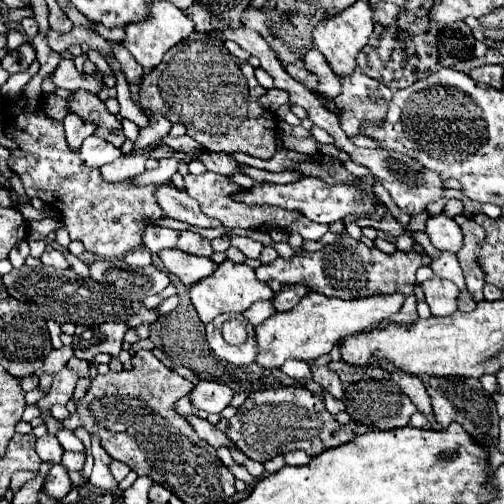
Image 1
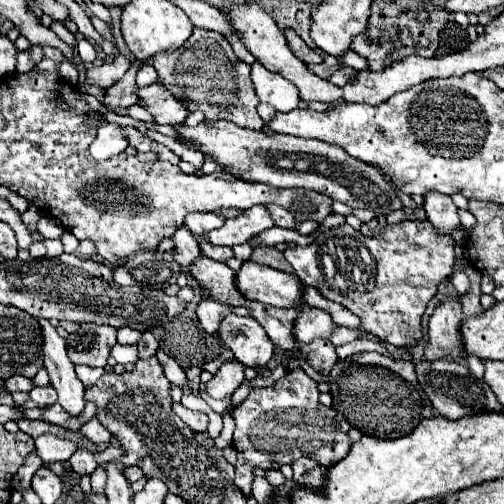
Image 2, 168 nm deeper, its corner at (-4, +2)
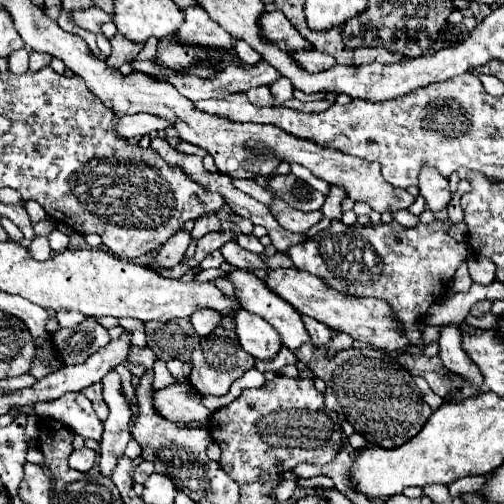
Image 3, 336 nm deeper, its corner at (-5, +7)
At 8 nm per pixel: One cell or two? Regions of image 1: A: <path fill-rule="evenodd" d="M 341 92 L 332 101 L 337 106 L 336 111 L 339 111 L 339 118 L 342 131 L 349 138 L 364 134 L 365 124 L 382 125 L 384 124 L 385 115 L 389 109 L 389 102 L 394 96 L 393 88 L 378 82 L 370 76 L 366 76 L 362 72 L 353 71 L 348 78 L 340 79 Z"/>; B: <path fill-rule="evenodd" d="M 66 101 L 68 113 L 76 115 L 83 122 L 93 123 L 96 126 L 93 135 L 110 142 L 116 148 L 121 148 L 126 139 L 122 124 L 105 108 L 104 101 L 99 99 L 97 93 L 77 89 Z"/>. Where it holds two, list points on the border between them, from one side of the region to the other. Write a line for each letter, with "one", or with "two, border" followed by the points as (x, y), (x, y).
A: one
B: one

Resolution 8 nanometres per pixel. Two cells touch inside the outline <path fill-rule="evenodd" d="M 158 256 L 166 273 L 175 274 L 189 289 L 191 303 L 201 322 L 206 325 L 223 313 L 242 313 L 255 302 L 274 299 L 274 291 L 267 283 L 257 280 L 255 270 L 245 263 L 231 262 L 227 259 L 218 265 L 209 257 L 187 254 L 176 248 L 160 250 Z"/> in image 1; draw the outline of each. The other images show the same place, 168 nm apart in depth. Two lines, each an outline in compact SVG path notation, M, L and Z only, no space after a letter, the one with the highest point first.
M176 248L160 250L158 256L166 273L175 274L188 289L199 280L213 274L218 266L209 257L187 254Z
M221 262L215 272L199 280L189 288L191 303L206 325L223 313L242 313L251 304L260 300L274 299L274 291L267 283L261 283L255 276L255 270L245 263Z

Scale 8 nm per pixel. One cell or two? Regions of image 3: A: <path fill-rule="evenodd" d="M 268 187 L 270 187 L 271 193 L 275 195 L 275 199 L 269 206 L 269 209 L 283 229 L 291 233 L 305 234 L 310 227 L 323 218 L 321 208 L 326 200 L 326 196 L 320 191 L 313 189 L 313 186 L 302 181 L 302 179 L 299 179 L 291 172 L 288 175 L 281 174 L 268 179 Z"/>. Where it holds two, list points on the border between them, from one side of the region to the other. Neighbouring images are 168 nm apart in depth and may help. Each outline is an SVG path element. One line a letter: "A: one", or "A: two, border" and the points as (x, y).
A: two, border (275, 198), (281, 198), (297, 210), (320, 210)

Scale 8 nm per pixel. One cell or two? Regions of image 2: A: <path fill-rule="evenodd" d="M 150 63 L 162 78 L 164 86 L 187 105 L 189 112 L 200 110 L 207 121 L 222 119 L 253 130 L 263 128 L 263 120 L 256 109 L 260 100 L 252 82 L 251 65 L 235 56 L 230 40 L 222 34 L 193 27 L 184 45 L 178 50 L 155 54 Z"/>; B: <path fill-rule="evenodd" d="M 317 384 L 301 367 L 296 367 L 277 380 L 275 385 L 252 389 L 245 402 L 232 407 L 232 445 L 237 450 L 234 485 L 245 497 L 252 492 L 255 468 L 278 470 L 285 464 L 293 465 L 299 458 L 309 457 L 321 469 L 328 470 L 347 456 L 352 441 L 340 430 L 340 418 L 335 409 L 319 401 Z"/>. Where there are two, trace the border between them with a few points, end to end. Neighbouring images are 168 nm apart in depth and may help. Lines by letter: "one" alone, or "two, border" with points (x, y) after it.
A: one
B: one

